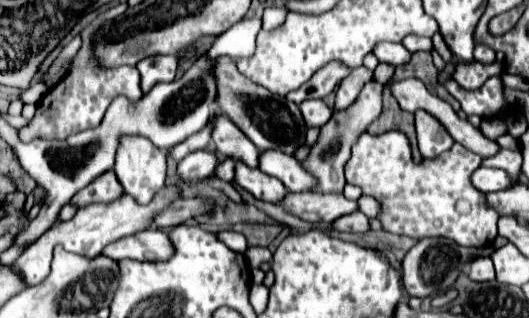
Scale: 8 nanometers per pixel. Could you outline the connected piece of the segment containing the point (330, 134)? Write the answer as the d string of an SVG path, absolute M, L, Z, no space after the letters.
M370 81L366 83L358 97L354 99L352 105L348 105L344 111L336 111L332 113L330 121L324 123L324 127L320 129L318 141L310 147L308 157L300 163L310 175L316 175L316 191L320 193L342 193L346 181L344 181L344 165L350 159L350 149L356 143L356 139L368 129L368 125L372 121L376 121L382 113L382 89L384 85L380 85L378 81Z

